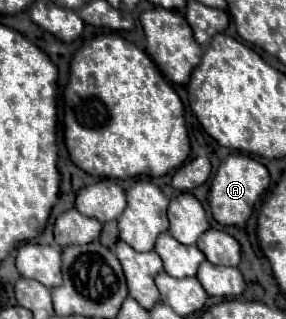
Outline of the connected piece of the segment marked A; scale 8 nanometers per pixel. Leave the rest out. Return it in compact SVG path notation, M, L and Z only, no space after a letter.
M228 155L222 161L222 165L218 167L218 171L216 171L216 175L210 183L210 211L212 211L212 217L220 225L244 227L248 217L254 211L256 201L268 189L268 185L270 185L270 175L268 175L268 171L262 163L254 161L248 155Z

